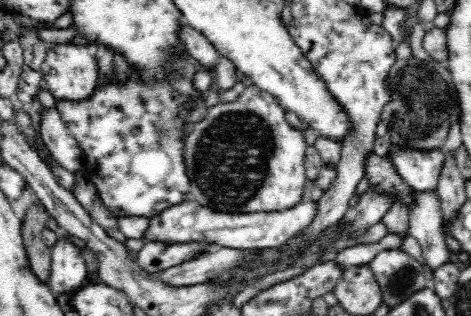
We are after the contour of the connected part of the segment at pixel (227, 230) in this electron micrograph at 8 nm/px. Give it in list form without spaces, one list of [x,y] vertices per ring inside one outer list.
[[[302,200],[293,208],[274,213],[245,212],[227,213],[215,212],[209,207],[200,205],[197,201],[183,201],[178,205],[166,208],[156,217],[150,218],[149,230],[143,240],[161,242],[215,242],[220,247],[236,249],[267,248],[267,246],[282,246],[299,234],[313,222],[318,211],[318,200]]]

